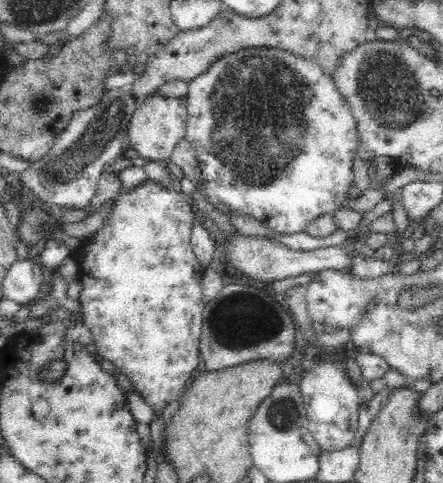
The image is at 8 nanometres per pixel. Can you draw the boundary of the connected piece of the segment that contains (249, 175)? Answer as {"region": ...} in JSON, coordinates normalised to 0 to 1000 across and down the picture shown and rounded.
{"region":[[[580,99],[544,104],[499,120],[458,153],[427,170],[422,205],[420,292],[442,319],[451,335],[454,366],[463,381],[454,381],[449,395],[467,404],[476,418],[508,443],[540,439],[558,443],[598,466],[623,484],[670,484],[718,447],[749,443],[756,435],[779,429],[788,383],[797,377],[797,329],[808,308],[808,277],[799,240],[781,207],[765,190],[752,161],[731,153],[716,130],[702,130],[670,118],[650,106],[628,101]]]}

